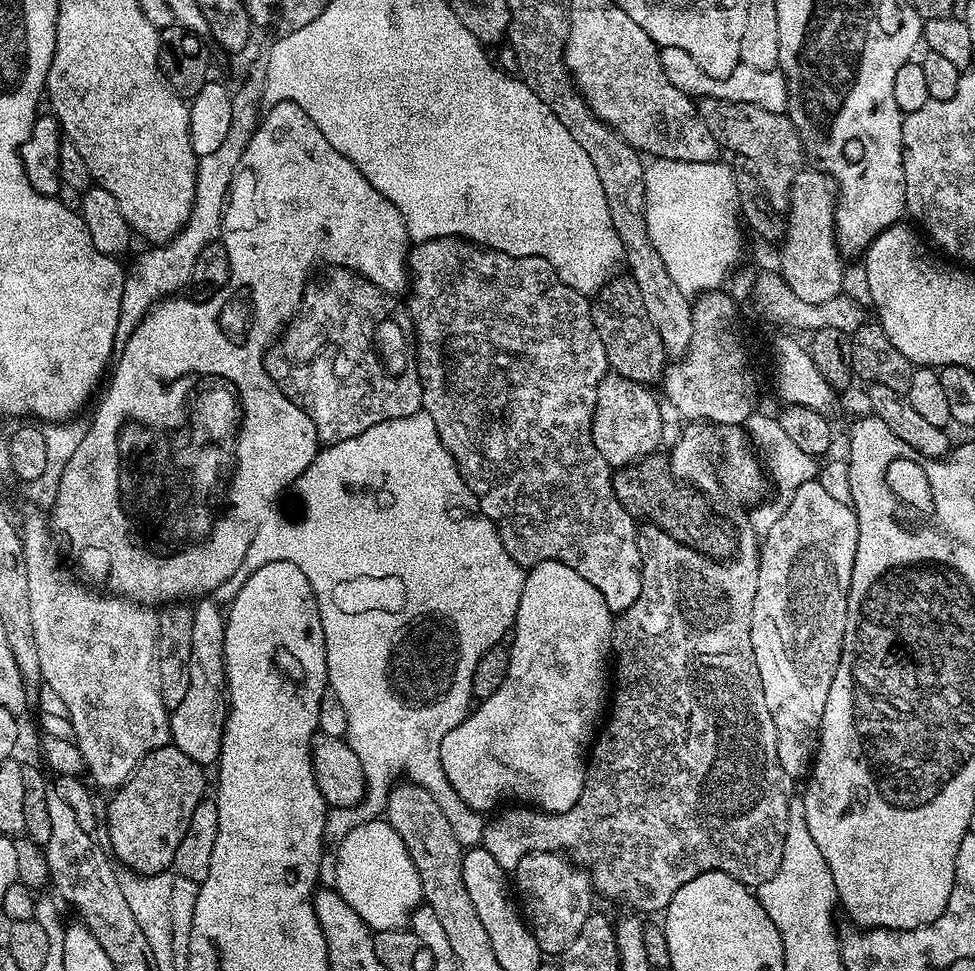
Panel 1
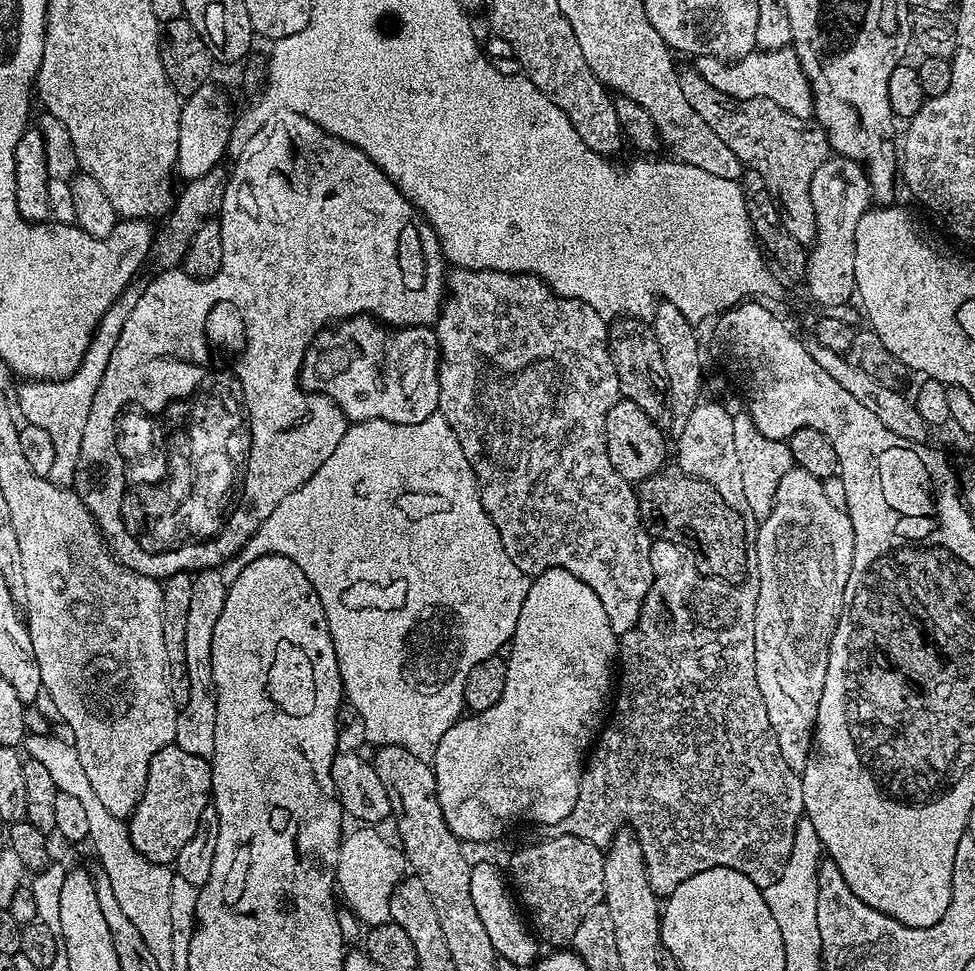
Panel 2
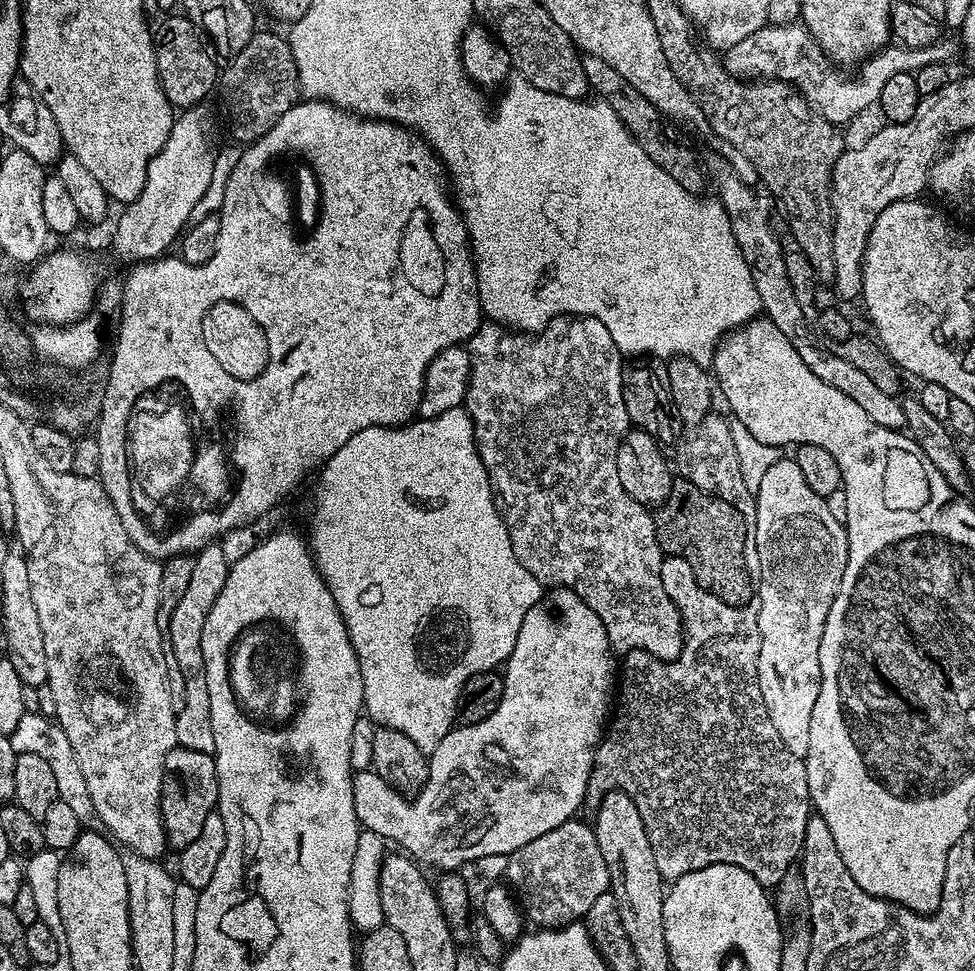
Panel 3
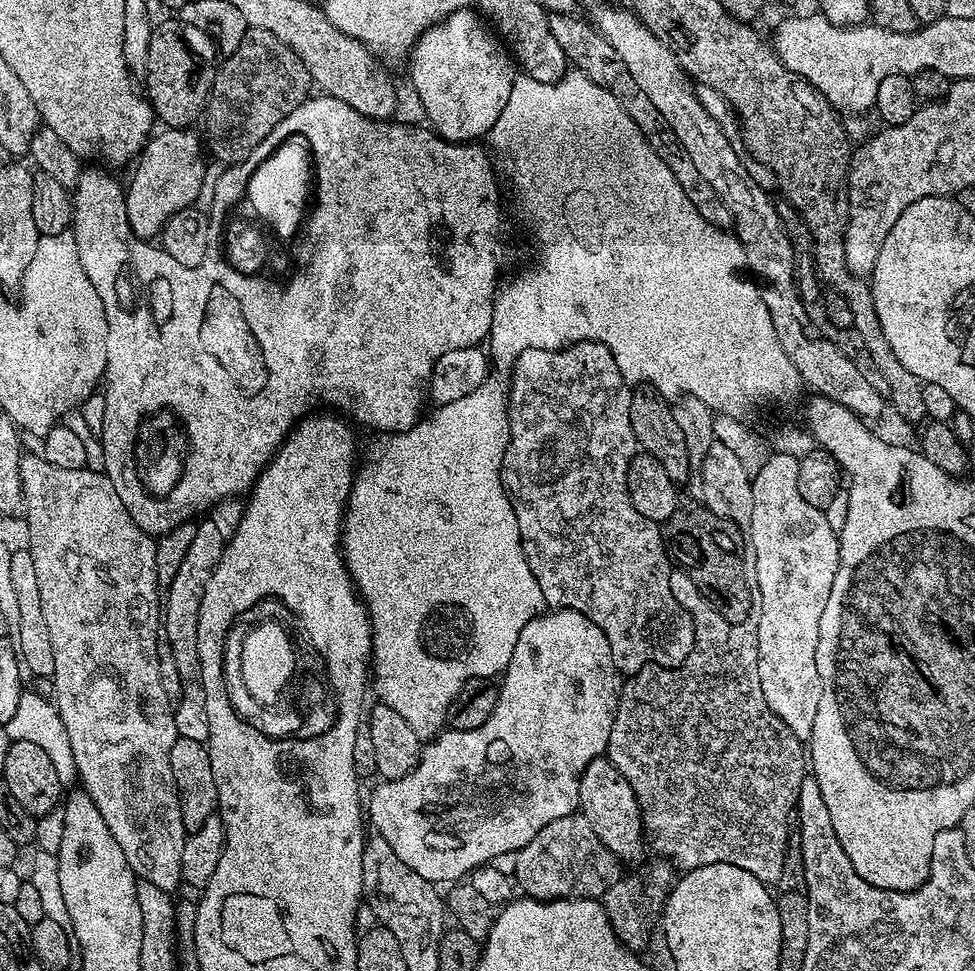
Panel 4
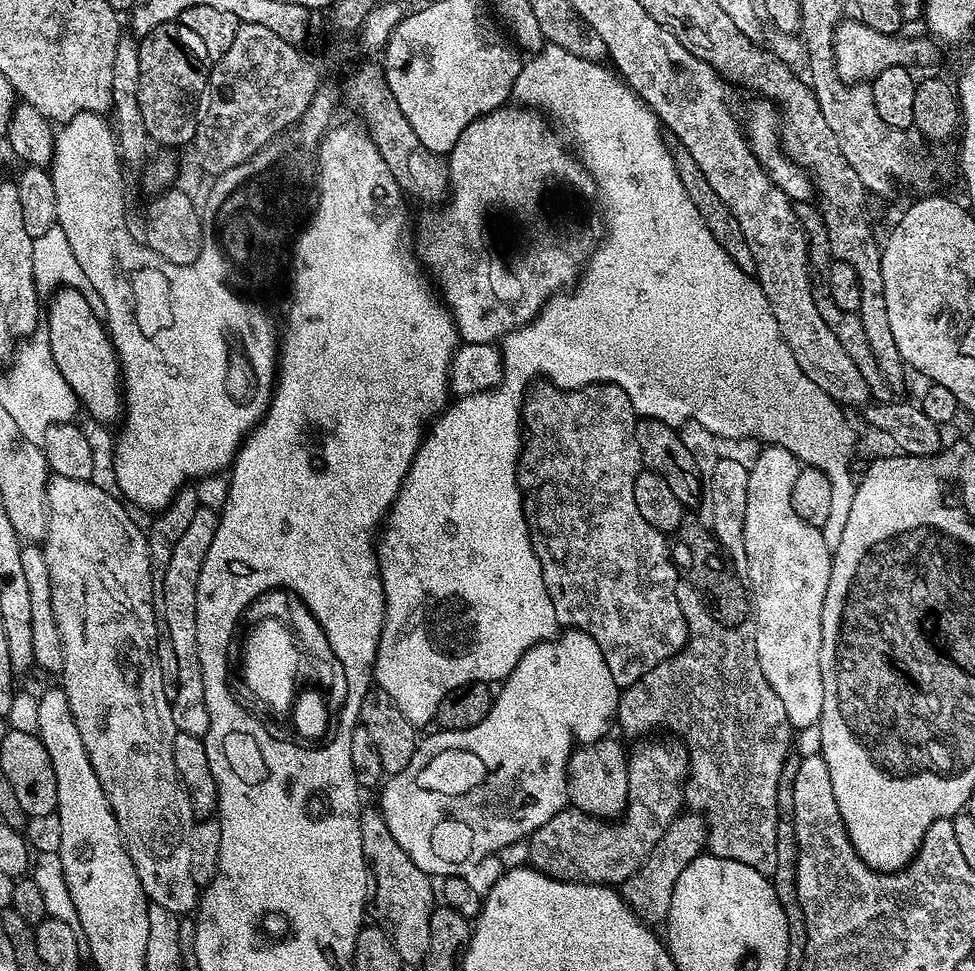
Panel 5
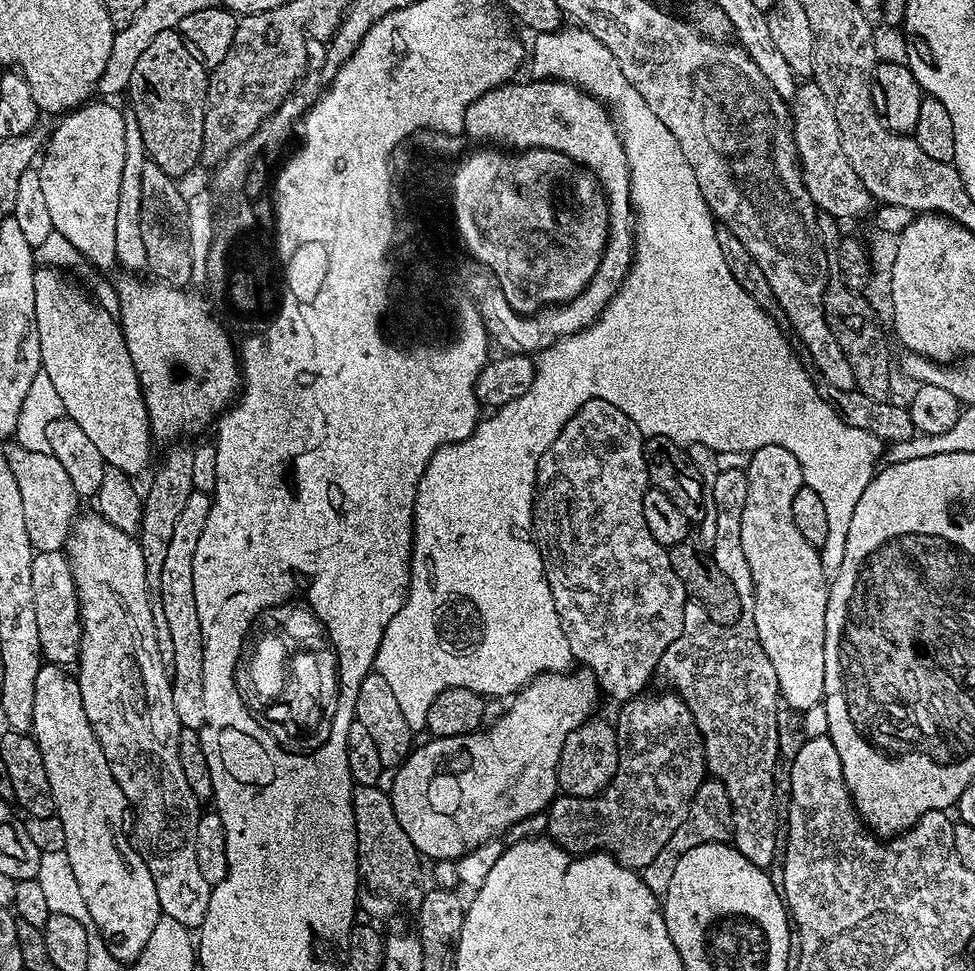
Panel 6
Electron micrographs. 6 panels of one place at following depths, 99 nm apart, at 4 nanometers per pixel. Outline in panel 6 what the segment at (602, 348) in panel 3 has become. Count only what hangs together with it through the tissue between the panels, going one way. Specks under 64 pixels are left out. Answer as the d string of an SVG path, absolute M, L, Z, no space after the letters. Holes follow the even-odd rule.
M605 400L586 402L562 426L558 438L542 454L536 471L536 502L532 505L532 535L540 548L540 557L544 563L544 573L550 582L550 594L554 594L554 606L558 610L558 618L562 622L562 630L570 642L573 661L580 660L587 671L596 676L601 693L605 697L613 696L619 702L627 702L643 693L648 679L659 669L662 654L682 634L684 625L684 607L690 603L690 597L684 591L684 577L672 563L669 549L662 547L650 534L650 526L646 526L646 518L642 518L642 498L648 491L648 467L644 457L644 441L646 437L638 430L638 426L630 416L618 406Z

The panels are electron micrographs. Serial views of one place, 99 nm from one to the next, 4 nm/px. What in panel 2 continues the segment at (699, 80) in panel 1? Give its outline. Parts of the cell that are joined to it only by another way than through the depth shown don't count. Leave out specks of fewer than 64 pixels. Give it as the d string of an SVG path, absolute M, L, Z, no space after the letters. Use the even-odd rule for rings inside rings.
M791 46L779 48L777 52L754 50L742 59L731 62L713 56L698 56L695 57L694 67L702 78L706 78L706 82L710 82L710 86L714 86L714 90L722 90L722 94L733 96L735 100L770 98L770 102L778 102L782 110L798 118L813 119L812 87Z

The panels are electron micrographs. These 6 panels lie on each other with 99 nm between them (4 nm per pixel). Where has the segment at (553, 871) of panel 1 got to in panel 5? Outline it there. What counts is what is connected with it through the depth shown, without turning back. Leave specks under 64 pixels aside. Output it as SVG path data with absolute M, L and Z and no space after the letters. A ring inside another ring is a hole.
M644 738L639 741L640 744L628 758L628 804L624 808L624 815L619 818L601 818L591 816L582 810L574 807L566 807L558 814L554 814L554 818L550 818L550 822L546 822L542 826L538 826L538 830L534 830L532 835L527 837L529 842L529 858L527 863L531 867L536 868L542 874L553 876L555 880L563 880L569 884L606 884L609 886L619 886L624 883L626 878L630 878L630 874L634 874L646 862L646 858L650 858L650 850L654 850L654 846L658 846L658 842L662 839L662 834L666 834L666 830L671 826L673 820L681 815L684 803L684 781L688 778L688 752L683 743L679 739L672 740L652 740L656 738Z

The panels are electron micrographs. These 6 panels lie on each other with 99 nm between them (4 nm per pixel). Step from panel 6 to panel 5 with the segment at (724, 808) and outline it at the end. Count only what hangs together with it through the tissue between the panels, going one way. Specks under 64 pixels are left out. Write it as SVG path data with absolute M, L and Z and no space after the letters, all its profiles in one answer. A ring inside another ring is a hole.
M688 810L673 820L666 834L662 834L658 846L650 850L650 858L646 858L644 865L619 885L620 895L632 907L632 913L639 920L649 926L663 925L667 921L670 914L670 898L674 898L674 882L678 882L678 874L682 874L686 866L690 866L695 856L705 851L707 842L707 823L697 813Z

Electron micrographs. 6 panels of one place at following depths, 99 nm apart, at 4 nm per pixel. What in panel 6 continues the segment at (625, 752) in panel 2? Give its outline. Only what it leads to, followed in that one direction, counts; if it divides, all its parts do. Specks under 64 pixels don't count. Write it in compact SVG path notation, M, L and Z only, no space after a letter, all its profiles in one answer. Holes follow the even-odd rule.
M690 602L684 607L684 625L682 626L682 634L678 634L678 638L674 642L670 642L670 646L666 650L666 654L662 654L662 658L660 659L660 666L658 669L659 675L664 675L668 680L677 680L678 683L681 684L681 688L678 688L678 694L681 696L683 700L688 704L688 708L696 715L696 725L698 726L698 730L702 734L702 738L704 739L704 762L707 768L707 771L711 773L715 779L720 780L726 786L726 794L730 798L730 802L732 803L732 838L731 843L735 846L736 849L740 851L746 858L750 858L750 862L754 862L754 866L758 866L759 868L768 870L771 869L772 859L777 859L778 851L775 846L775 834L776 834L776 818L775 818L775 796L774 796L774 788L775 788L775 776L778 773L778 767L776 767L776 760L779 761L781 759L780 755L780 743L778 742L778 714L776 711L778 710L778 706L782 702L782 697L780 694L780 687L778 686L778 674L774 674L774 666L770 664L770 658L766 658L766 654L762 650L762 646L756 640L755 635L749 634L748 636L744 632L736 632L740 630L733 630L732 628L727 628L726 626L722 626L718 622L714 622L710 618L710 614L706 614L706 610L701 604L697 604L695 602Z

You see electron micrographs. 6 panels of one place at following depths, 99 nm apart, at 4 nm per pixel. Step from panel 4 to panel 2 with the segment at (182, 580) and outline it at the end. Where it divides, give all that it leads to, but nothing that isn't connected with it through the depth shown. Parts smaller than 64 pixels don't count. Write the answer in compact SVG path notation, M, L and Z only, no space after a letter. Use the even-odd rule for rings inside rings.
M206 568L202 572L197 572L192 577L194 582L194 590L190 597L190 614L186 614L186 670L188 671L188 697L186 702L179 705L176 713L176 738L175 743L182 749L186 750L186 754L198 754L205 758L210 758L214 754L214 722L216 721L216 694L212 686L212 643L214 642L214 622L218 622L218 614L222 614L222 606L224 599L228 593L228 585L222 582L222 574L215 568Z

